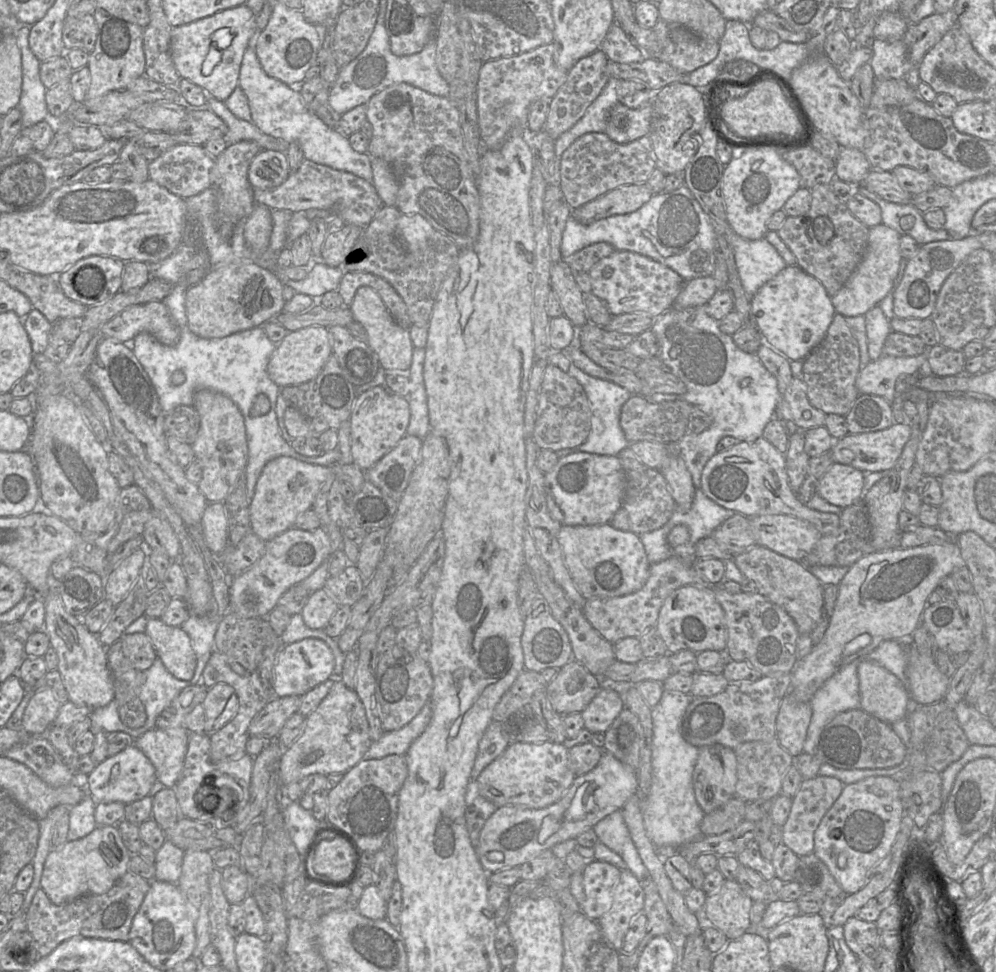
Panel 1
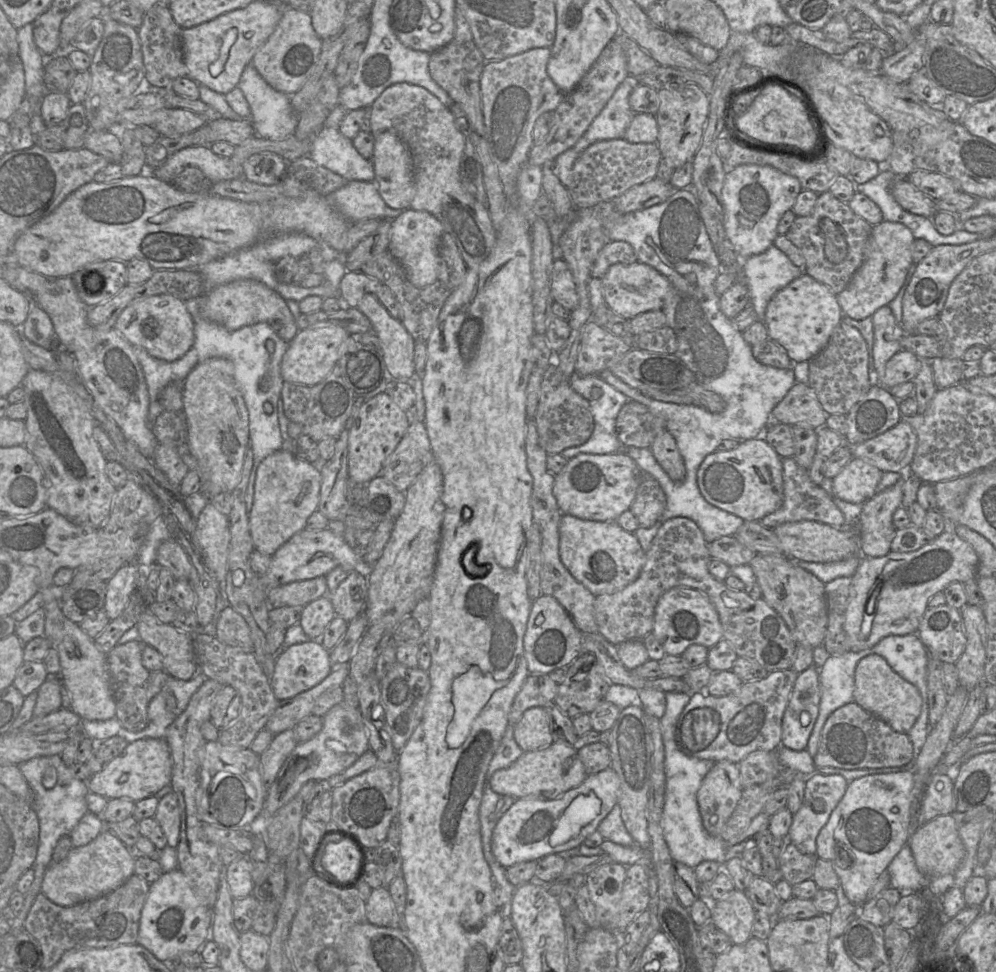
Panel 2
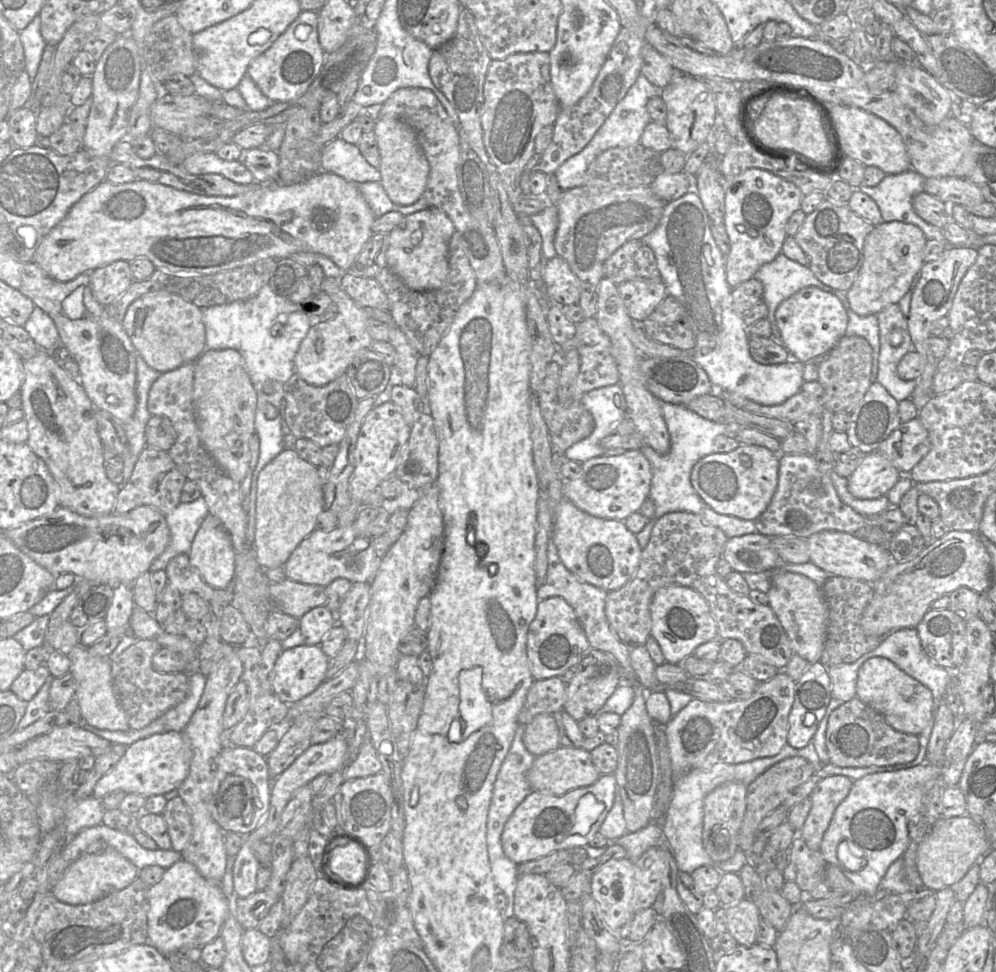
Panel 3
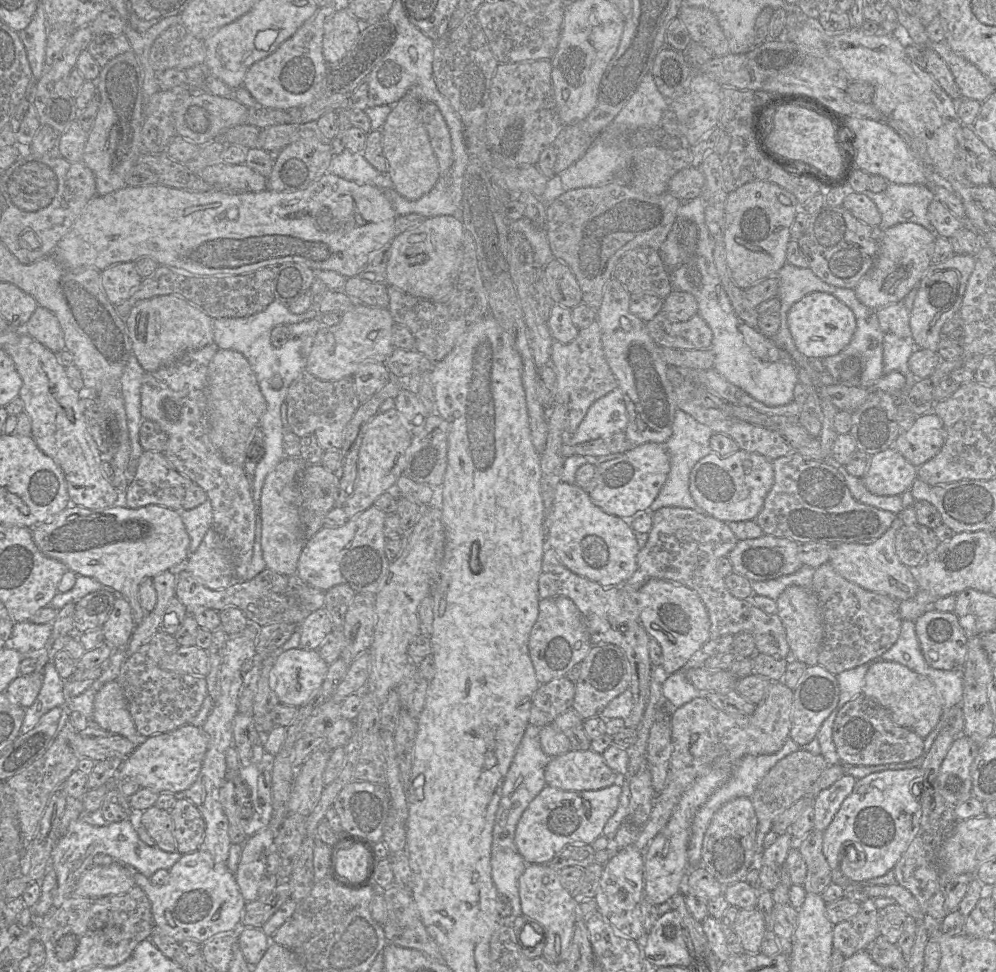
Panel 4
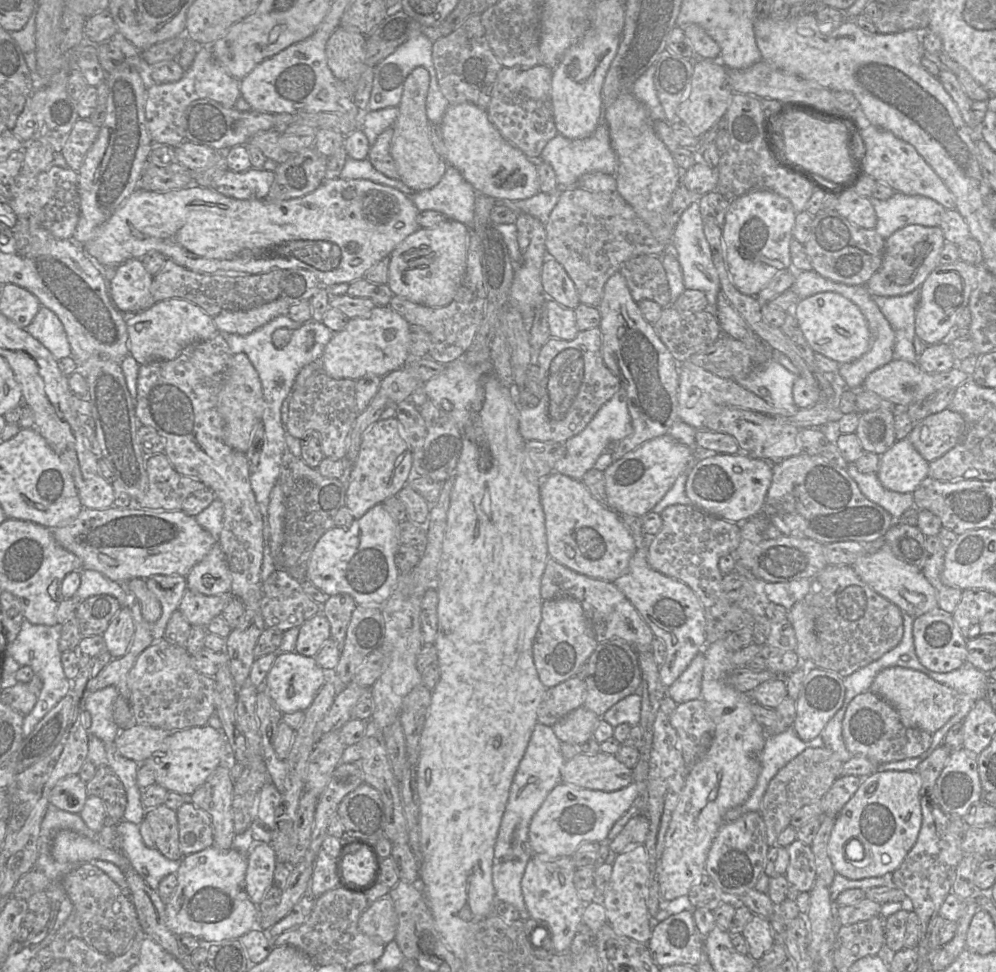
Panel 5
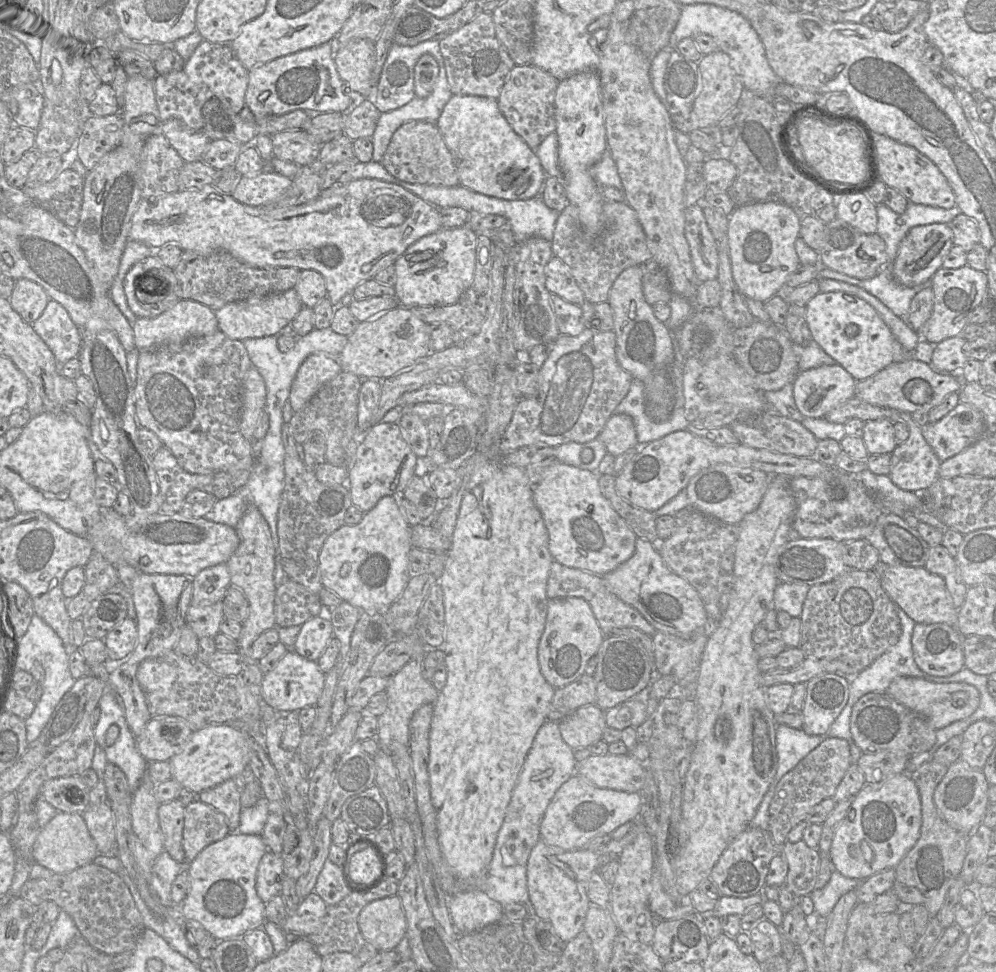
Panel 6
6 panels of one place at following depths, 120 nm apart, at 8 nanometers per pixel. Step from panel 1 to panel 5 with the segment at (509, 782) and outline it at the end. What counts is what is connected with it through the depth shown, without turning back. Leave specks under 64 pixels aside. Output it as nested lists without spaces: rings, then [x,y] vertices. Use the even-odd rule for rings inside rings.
[[[600,751],[597,754],[580,753],[566,760],[561,776],[562,783],[592,790],[616,791],[633,781],[633,769],[626,767],[615,755]]]

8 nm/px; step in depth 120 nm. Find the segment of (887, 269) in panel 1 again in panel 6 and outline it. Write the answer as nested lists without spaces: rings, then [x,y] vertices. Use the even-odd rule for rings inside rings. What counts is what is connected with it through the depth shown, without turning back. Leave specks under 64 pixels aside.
[[[933,223],[911,228],[901,241],[893,262],[895,280],[907,287],[930,282],[935,272],[942,267],[943,259],[953,245],[953,233],[949,223]]]

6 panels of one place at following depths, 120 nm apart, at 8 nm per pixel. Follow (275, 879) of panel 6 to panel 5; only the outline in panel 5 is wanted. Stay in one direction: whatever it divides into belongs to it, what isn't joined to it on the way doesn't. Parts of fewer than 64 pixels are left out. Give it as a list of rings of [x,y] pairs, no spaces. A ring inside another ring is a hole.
[[[267,843],[250,847],[247,853],[247,871],[245,876],[246,893],[250,900],[258,905],[266,891],[274,884],[274,870],[277,863],[276,853]]]

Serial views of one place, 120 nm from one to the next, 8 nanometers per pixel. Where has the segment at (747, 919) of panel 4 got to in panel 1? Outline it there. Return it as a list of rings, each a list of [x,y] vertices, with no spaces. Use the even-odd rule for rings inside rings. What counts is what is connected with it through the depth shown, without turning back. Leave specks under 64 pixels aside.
[[[725,879],[716,891],[707,895],[702,915],[729,940],[735,940],[751,928],[752,903],[736,880]]]

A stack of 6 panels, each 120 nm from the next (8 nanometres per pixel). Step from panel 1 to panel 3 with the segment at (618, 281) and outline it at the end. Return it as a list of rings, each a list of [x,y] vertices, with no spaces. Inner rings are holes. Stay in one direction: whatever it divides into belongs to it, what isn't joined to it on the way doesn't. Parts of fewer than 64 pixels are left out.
[[[632,280],[617,285],[628,315],[634,322],[643,322],[668,295],[664,282]]]

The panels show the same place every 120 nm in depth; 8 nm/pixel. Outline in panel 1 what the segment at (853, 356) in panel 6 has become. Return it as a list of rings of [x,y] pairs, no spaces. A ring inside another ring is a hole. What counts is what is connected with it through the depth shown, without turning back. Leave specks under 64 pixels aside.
[[[787,265],[757,291],[750,303],[763,344],[780,350],[792,361],[804,360],[824,339],[836,314],[823,284],[798,265]]]

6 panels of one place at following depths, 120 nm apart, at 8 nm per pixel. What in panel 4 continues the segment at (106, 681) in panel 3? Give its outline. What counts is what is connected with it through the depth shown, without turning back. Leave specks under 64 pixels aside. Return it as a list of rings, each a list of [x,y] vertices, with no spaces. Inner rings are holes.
[[[116,680],[104,684],[96,693],[93,721],[103,730],[121,735],[136,746],[147,739],[137,732],[126,697]]]

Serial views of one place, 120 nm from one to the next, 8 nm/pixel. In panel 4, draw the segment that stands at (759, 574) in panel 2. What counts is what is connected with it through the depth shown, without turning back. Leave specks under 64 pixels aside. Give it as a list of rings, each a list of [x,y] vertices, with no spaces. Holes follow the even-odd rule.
[[[800,586],[786,588],[776,600],[777,614],[786,630],[791,649],[790,658],[797,659],[807,666],[818,664],[818,656],[824,636],[822,611],[811,589]]]

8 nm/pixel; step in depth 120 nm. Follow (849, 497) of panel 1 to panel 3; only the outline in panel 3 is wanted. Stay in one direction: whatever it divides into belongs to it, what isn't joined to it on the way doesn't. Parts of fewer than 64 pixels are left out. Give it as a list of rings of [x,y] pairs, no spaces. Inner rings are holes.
[[[873,451],[865,455],[847,478],[848,491],[858,499],[877,499],[885,496],[900,476],[901,473],[888,459]]]

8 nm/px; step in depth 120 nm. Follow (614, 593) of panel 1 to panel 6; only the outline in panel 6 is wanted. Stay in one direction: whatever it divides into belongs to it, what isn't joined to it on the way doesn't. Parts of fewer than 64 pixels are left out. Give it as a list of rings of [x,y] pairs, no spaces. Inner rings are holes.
[[[555,460],[544,473],[541,481],[534,486],[533,500],[546,526],[548,550],[554,561],[603,576],[633,555],[637,536],[604,497],[598,479],[598,472],[591,472]]]

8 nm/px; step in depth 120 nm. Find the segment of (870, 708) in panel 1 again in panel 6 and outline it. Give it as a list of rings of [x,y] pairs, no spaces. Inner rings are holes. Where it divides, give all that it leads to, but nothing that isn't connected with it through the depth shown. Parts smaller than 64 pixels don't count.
[[[897,677],[886,693],[912,712],[923,717],[935,730],[970,717],[980,704],[978,690],[966,683],[932,683],[915,677]]]

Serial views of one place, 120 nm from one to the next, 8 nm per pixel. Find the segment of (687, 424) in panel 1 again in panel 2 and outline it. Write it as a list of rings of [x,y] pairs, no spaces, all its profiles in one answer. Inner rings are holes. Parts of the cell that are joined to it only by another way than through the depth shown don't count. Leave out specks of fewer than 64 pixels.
[[[633,400],[621,408],[616,419],[616,434],[623,447],[650,448],[656,435],[664,429],[664,419]]]

